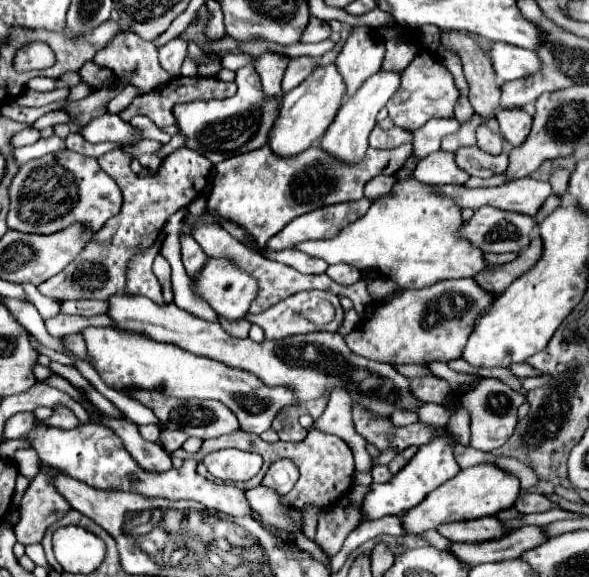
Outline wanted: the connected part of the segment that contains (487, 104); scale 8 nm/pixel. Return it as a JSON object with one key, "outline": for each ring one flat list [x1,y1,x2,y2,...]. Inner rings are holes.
{"outline":[[450,31,450,33,442,33,442,43,454,51,458,51,460,59,462,59,462,67,464,67,464,75,468,81,468,99,476,111,476,115,482,117,482,125,488,127,492,133,496,133,498,137,502,137,500,133,500,123,496,121,496,107,500,107,500,81,496,81,496,73,492,69,492,61,490,57,476,45,476,41,472,37,460,35,458,31]]}

